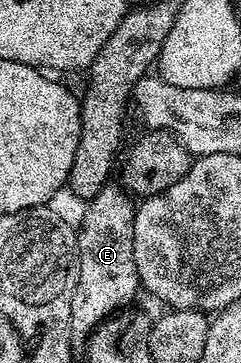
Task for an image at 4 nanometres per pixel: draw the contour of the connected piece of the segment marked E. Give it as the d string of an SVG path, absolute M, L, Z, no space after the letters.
M107 184L95 198L89 199L78 236L78 279L72 296L70 341L75 347L85 347L95 328L110 317L125 310L137 294L140 283L134 255L135 203L121 185Z

